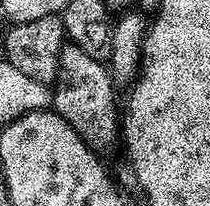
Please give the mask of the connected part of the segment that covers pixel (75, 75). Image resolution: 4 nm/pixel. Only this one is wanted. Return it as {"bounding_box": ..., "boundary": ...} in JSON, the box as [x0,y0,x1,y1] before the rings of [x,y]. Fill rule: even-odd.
{"bounding_box":[53,43,120,146],"boundary":[[[66,43],[59,55],[58,75],[54,82],[53,110],[70,123],[89,146],[110,145],[120,135],[120,111],[116,109],[116,87],[109,68],[80,45]]]}

